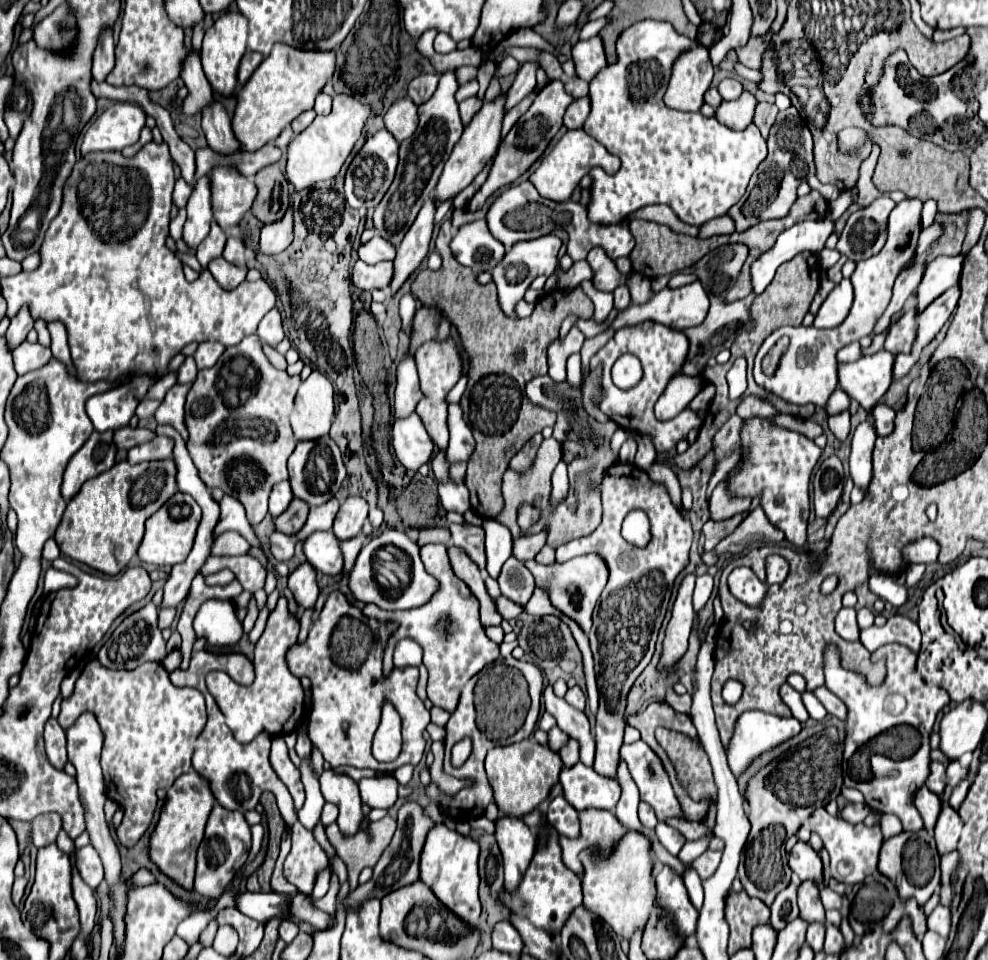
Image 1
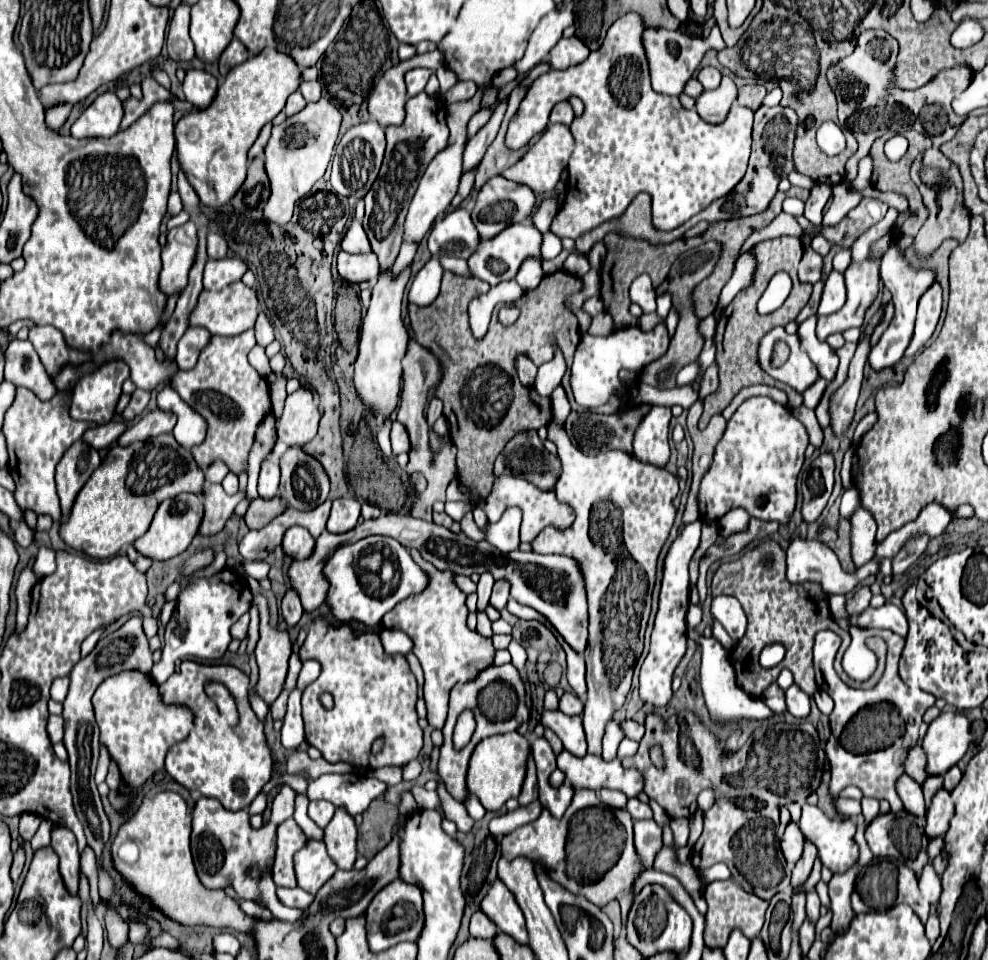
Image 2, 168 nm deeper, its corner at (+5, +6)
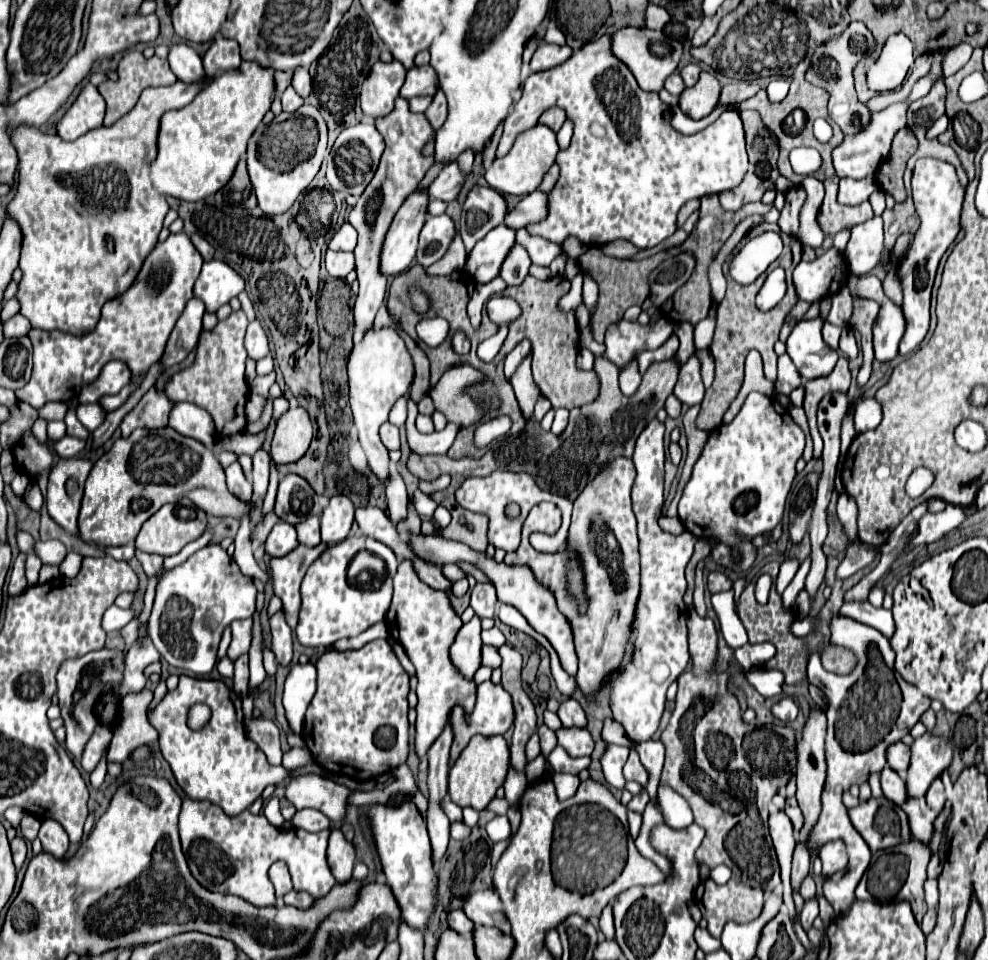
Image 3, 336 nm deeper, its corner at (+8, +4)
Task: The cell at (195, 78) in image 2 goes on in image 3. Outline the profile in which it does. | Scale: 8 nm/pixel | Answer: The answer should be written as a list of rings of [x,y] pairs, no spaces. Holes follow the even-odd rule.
[[[175,44],[169,50],[169,66],[177,80],[181,82],[201,82],[205,70],[201,66],[201,56],[187,44]]]

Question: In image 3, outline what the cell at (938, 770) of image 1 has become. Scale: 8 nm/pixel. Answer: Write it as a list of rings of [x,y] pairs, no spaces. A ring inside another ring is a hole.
[[[903,742],[891,744],[887,748],[887,764],[905,778],[905,770],[909,770],[909,746],[905,746]]]

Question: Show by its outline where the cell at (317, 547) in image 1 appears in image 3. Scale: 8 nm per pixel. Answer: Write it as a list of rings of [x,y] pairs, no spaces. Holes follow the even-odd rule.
[[[279,522],[279,524],[273,526],[273,530],[271,530],[271,534],[265,542],[265,550],[267,550],[269,556],[281,558],[281,556],[293,552],[297,544],[299,542],[297,542],[295,526],[289,526],[287,522]]]

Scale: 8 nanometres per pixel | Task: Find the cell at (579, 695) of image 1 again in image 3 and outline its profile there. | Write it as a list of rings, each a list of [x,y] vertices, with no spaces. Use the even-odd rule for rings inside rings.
[[[567,698],[565,702],[561,702],[559,710],[557,710],[563,726],[585,726],[587,724],[587,716],[583,706],[575,700],[575,698]]]

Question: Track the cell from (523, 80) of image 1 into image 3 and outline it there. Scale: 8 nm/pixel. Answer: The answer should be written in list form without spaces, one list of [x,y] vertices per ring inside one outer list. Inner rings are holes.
[[[451,162],[441,170],[441,174],[429,186],[429,196],[439,198],[443,202],[453,202],[457,200],[465,180],[467,180],[467,174],[459,168],[459,162]]]

